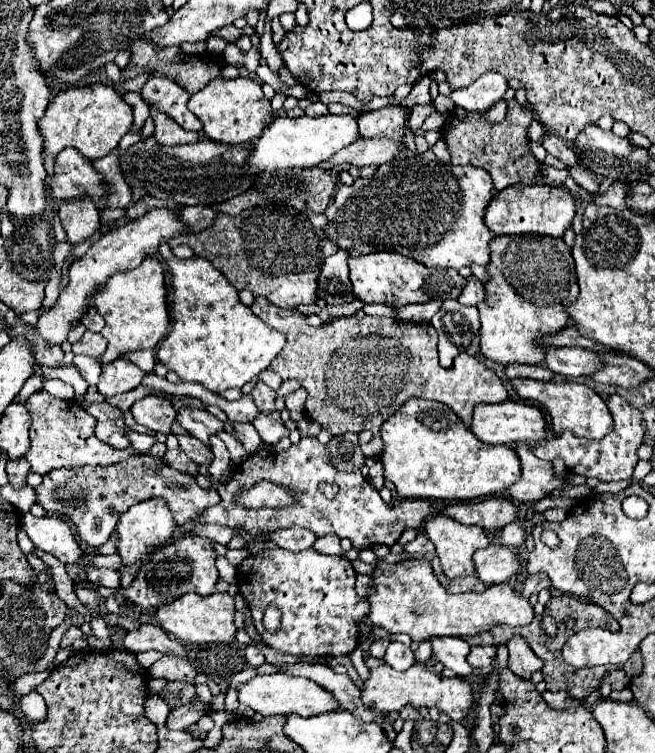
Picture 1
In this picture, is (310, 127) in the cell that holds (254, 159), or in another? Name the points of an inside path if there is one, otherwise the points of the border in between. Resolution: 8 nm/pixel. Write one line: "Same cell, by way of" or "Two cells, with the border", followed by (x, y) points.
Same cell, by way of (283, 145)

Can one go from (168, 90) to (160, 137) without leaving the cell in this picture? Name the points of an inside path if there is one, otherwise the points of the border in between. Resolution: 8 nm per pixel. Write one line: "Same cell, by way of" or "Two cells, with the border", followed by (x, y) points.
Two cells, with the border (150, 107), (156, 106), (161, 112), (164, 112), (169, 118), (177, 122), (181, 128), (192, 132), (197, 131), (202, 134)

